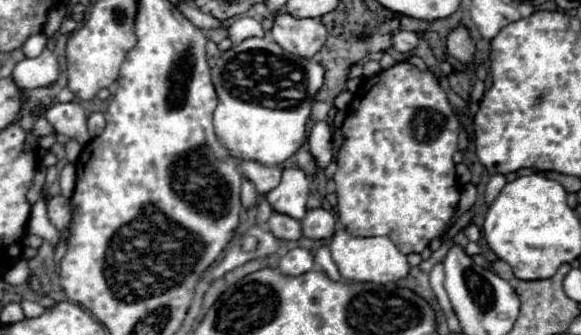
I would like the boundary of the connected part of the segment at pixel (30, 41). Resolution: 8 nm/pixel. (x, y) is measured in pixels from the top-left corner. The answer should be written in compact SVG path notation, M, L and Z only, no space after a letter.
M37 33L37 35L27 37L27 41L21 45L21 51L25 53L25 57L37 57L43 51L45 43L47 43L45 35L43 33Z

